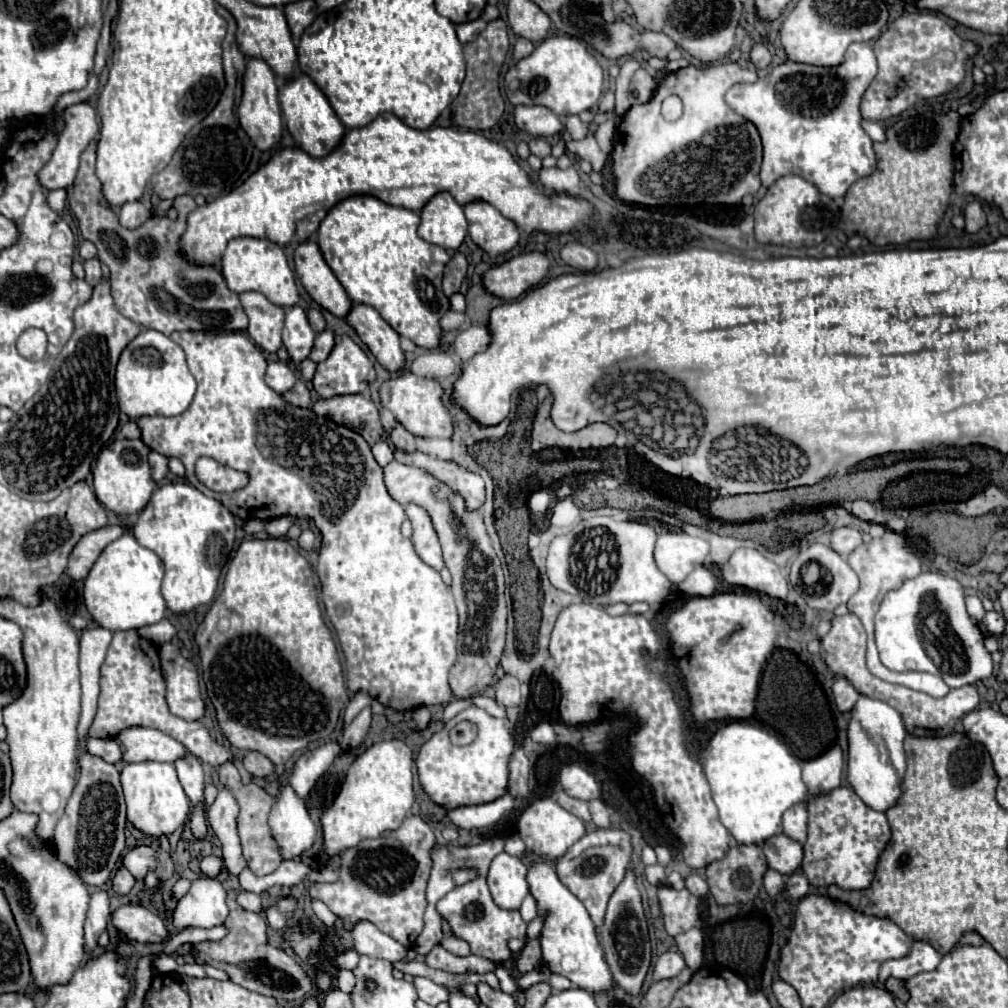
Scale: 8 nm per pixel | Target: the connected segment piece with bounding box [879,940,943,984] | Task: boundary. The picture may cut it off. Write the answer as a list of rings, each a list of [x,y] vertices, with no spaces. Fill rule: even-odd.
[[[915,940],[911,950],[895,960],[887,960],[881,964],[881,972],[879,972],[879,982],[885,984],[887,978],[899,978],[899,980],[907,980],[919,972],[927,972],[933,970],[939,962],[941,962],[943,954],[937,952],[931,942],[925,940]]]

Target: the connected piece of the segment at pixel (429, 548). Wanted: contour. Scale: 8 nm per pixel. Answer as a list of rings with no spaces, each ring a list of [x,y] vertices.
[[[407,504],[405,506],[407,518],[413,524],[413,536],[411,542],[415,546],[415,552],[419,554],[419,558],[429,564],[435,570],[441,570],[443,564],[443,556],[441,556],[441,546],[431,522],[431,516],[427,514],[425,508],[417,506],[417,504]]]

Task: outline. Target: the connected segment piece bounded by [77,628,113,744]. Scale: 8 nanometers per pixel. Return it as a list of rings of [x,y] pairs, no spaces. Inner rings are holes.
[[[85,628],[81,632],[81,652],[79,652],[79,670],[81,670],[81,718],[77,724],[79,744],[85,742],[89,728],[93,724],[99,700],[99,668],[105,660],[105,652],[111,642],[111,632],[105,628]]]

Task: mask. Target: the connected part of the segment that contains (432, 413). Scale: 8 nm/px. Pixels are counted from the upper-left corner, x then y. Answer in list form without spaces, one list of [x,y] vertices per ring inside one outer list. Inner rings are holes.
[[[403,372],[397,378],[383,382],[381,404],[391,410],[397,422],[401,422],[411,434],[419,438],[451,438],[453,436],[453,416],[443,404],[443,388],[433,378],[415,376],[413,372]]]

